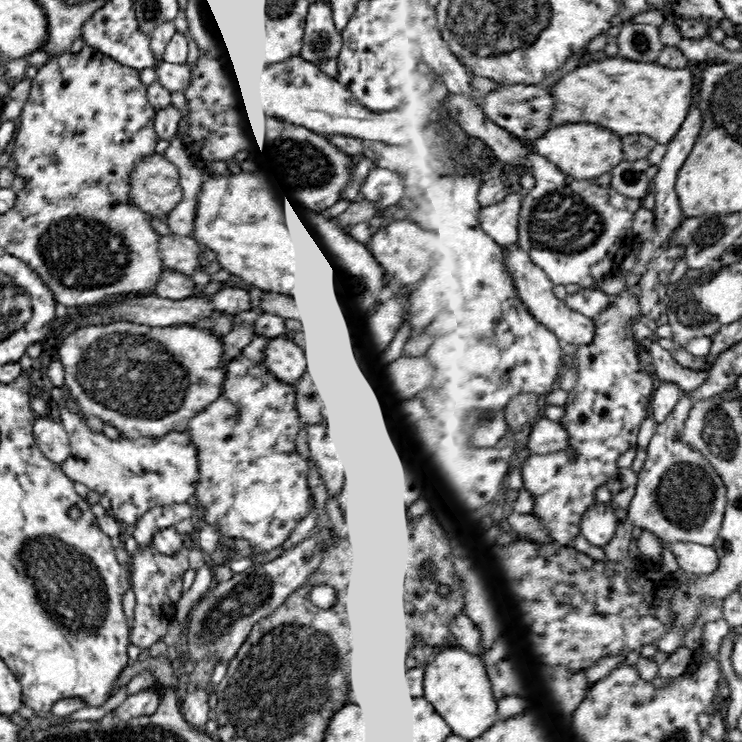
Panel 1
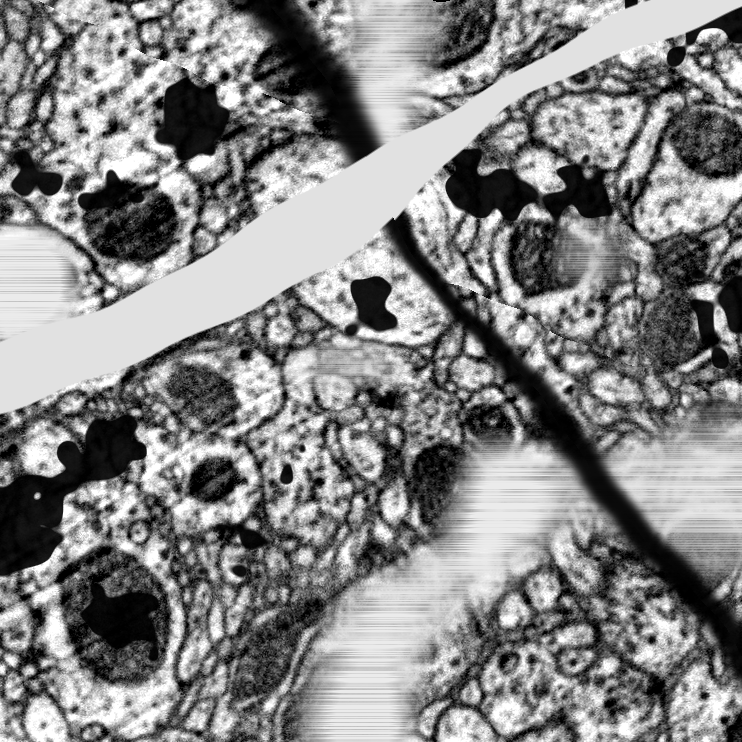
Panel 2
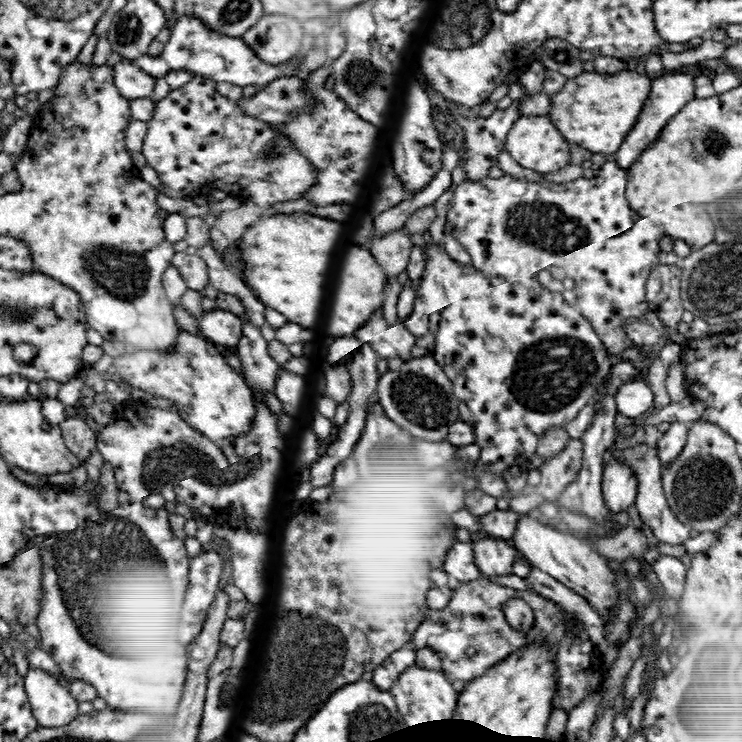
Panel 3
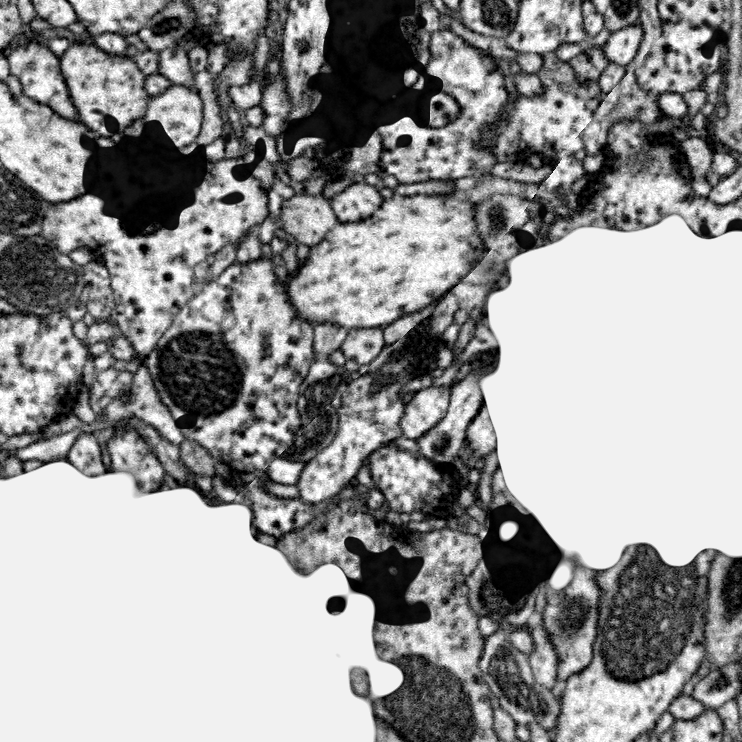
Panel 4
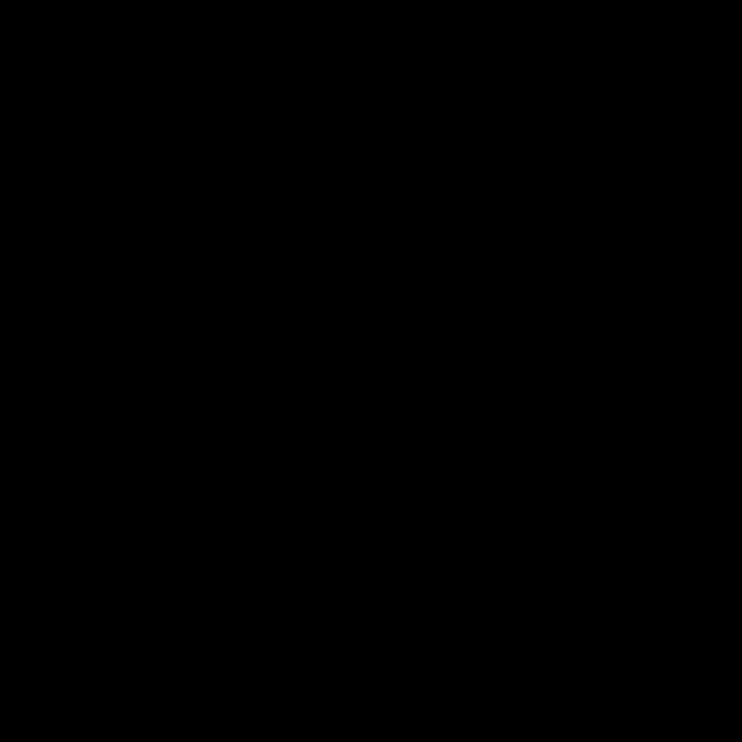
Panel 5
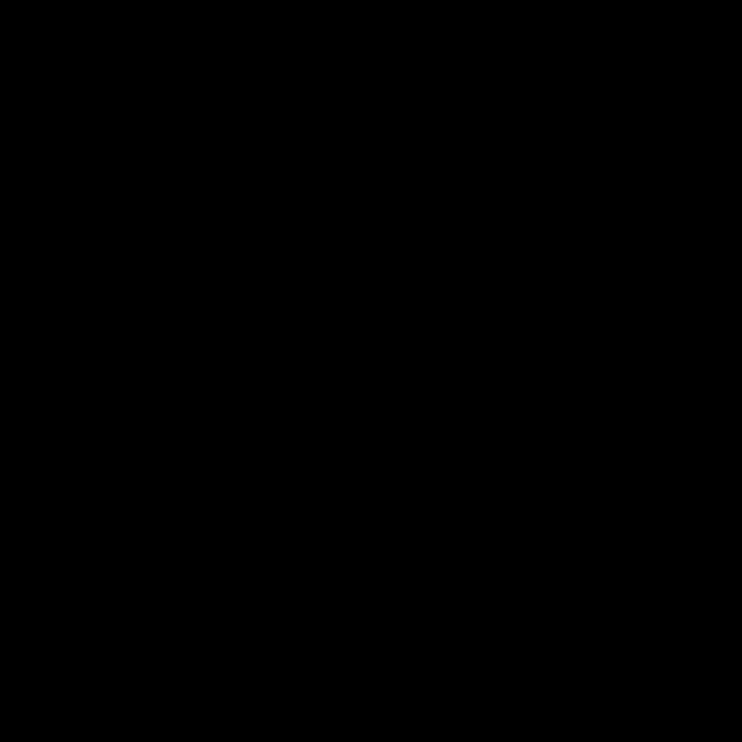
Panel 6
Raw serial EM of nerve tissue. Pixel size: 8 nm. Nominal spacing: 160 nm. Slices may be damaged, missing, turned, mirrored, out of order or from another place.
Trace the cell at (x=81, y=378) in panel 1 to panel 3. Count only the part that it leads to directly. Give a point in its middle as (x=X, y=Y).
(x=209, y=397)

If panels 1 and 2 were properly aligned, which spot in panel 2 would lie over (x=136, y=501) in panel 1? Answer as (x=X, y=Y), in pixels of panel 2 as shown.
(x=194, y=517)

